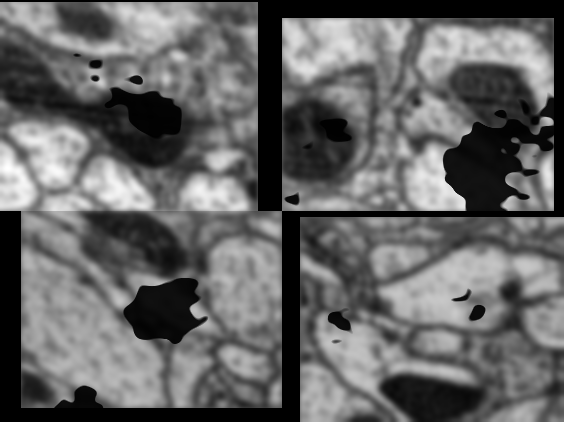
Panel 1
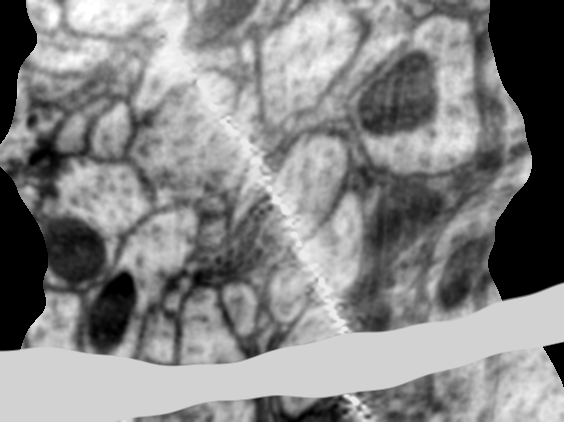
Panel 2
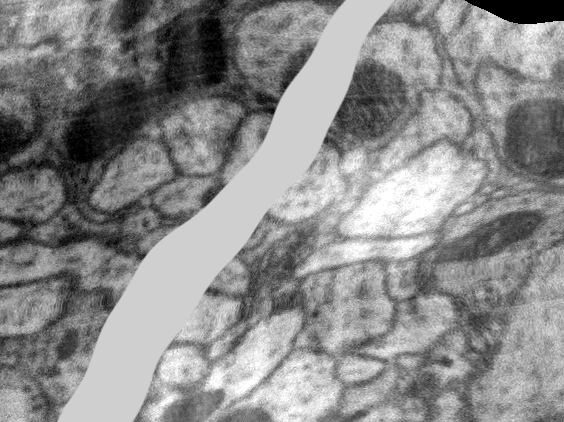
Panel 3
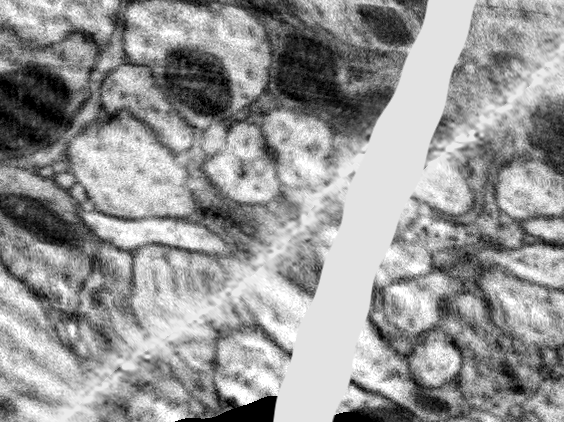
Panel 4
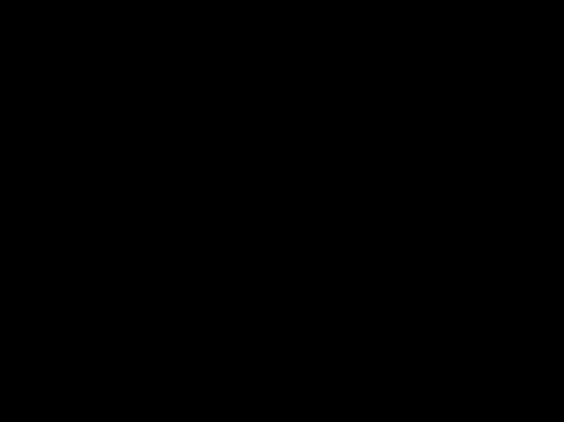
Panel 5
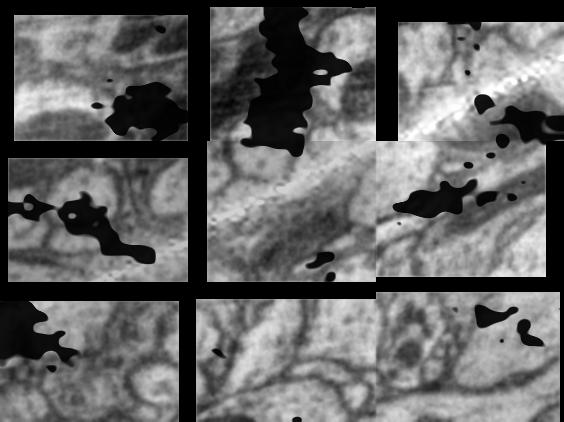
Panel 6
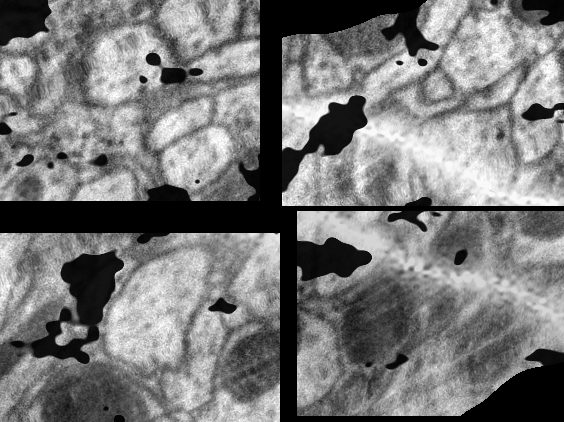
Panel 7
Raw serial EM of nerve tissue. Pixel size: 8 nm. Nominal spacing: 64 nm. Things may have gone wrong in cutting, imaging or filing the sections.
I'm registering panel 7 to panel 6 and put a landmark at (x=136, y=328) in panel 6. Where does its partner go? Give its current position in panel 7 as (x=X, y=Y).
(x=73, y=76)

